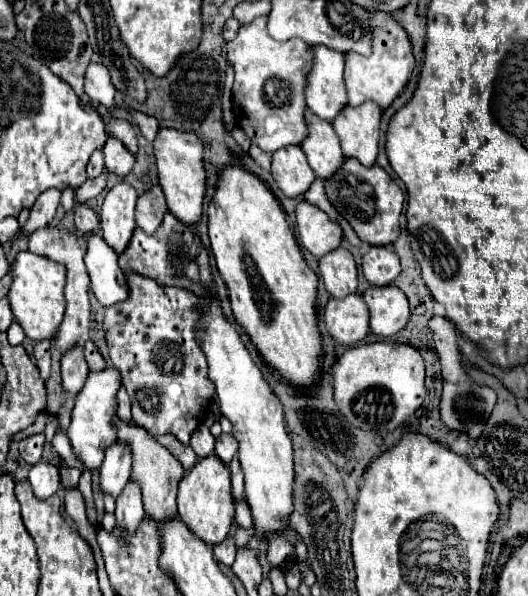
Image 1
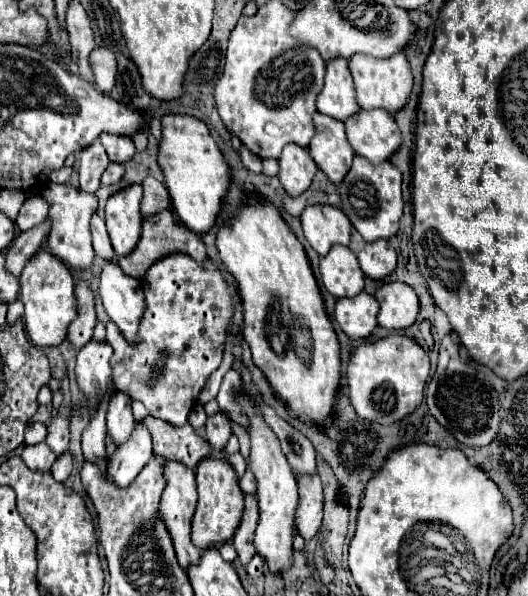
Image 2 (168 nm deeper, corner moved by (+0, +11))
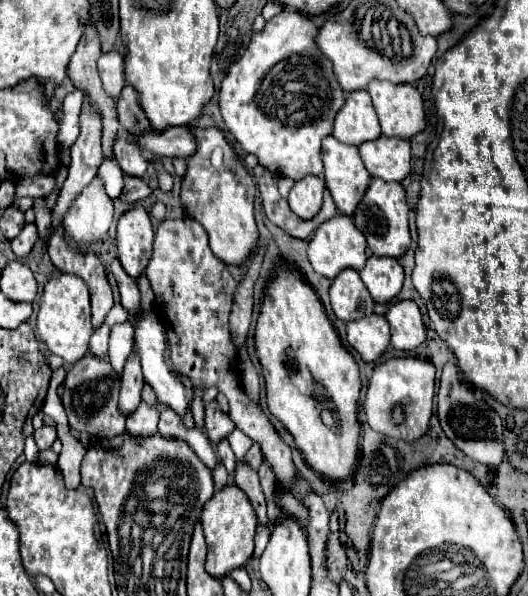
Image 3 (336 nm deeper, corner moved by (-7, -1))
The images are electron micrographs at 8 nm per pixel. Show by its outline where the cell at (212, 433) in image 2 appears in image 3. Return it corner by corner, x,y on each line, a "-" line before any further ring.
211,402
205,406
205,428
207,436
213,444
217,444
221,438
229,436
229,432
235,430
235,424
229,414
225,414
217,402

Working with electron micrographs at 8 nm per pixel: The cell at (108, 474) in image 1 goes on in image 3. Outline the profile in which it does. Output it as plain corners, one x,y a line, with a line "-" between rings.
131,350
125,366
123,366
123,376
121,376
121,396
119,396
119,406
121,412
127,416
137,408
141,400
141,390
143,390
143,374
141,374
141,362
135,350

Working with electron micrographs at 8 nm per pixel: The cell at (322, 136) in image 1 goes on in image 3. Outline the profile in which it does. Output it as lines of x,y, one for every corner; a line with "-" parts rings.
327,136
323,140
323,164
325,184
339,212
345,216
353,216
371,182
371,174
363,166
359,150
341,144
333,136

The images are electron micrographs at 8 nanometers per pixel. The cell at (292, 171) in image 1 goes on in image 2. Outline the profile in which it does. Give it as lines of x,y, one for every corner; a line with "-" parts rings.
286,144
286,148
278,158
278,164
280,164
280,172
278,172
280,184
290,196
300,196
310,186
318,170
308,150
298,144

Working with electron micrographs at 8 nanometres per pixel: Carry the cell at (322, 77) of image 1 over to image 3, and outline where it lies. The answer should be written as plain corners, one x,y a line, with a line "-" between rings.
351,92
347,94
347,102
337,112
333,136
351,146
361,146
363,142
375,140
381,136
381,126
371,104
369,92

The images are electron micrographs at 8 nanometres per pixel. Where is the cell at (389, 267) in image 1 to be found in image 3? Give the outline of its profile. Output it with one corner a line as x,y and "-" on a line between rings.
371,256
359,274
375,302
389,302
401,292
403,266
395,258

